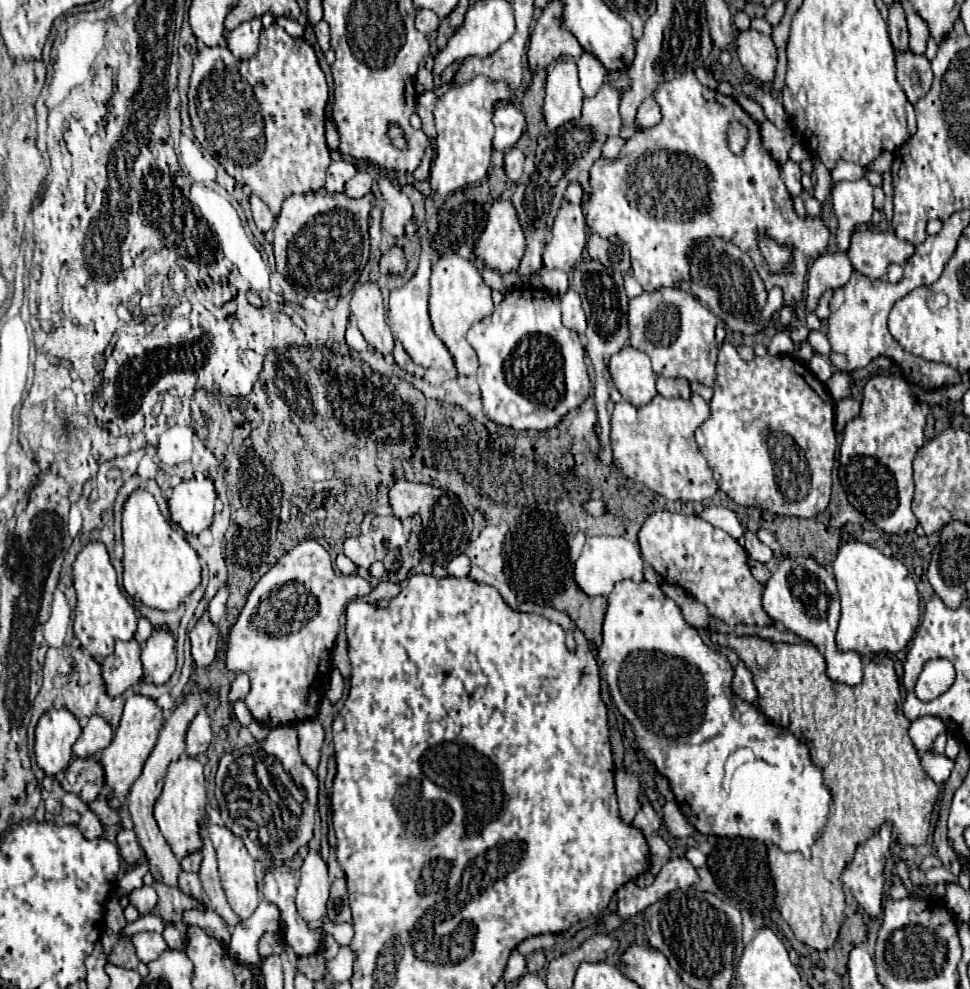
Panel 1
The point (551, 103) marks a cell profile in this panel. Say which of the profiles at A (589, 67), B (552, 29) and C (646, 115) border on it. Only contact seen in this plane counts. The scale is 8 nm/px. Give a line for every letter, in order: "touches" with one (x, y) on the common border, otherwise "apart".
A: touches (578, 78)
B: touches (560, 58)
C: apart

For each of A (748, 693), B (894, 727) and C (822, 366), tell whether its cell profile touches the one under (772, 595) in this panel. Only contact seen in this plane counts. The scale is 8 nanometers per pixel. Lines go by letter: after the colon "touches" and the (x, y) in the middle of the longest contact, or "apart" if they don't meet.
A: apart
B: touches (825, 668)
C: apart

